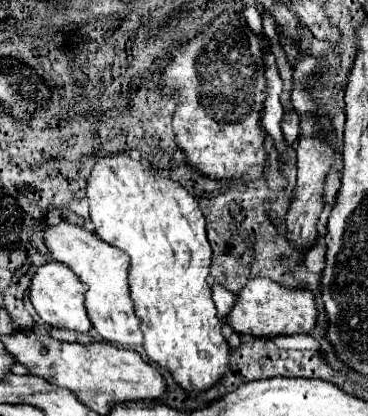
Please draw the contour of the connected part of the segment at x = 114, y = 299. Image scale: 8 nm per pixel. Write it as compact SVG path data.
M64 219L58 225L44 227L44 243L56 261L66 263L78 275L78 279L88 285L86 309L92 327L106 341L120 343L124 347L140 347L142 345L140 319L134 313L134 303L130 299L130 289L128 289L130 257L118 251L116 247L110 247L84 227L72 225Z

